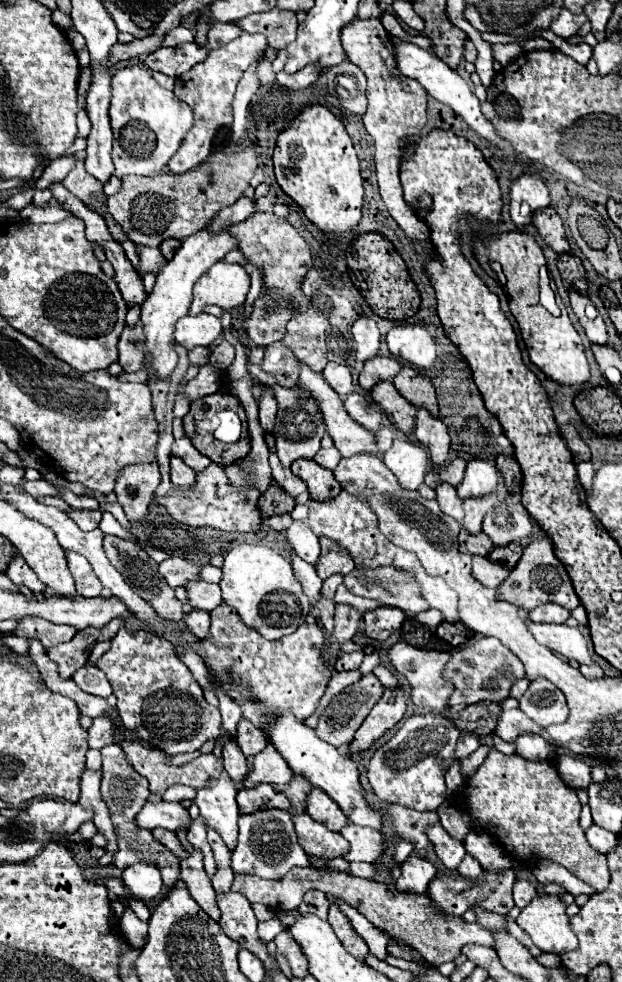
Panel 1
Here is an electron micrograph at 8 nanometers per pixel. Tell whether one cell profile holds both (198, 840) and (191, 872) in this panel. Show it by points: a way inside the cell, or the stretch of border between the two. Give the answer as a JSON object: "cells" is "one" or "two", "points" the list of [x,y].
{"cells":"two","points":[[187,829],[187,839],[194,848],[202,851],[205,871],[211,877]]}

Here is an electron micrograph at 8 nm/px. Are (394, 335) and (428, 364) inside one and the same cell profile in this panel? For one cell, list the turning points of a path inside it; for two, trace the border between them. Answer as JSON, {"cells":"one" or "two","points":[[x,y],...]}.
{"cells":"one","points":[[414,346]]}

